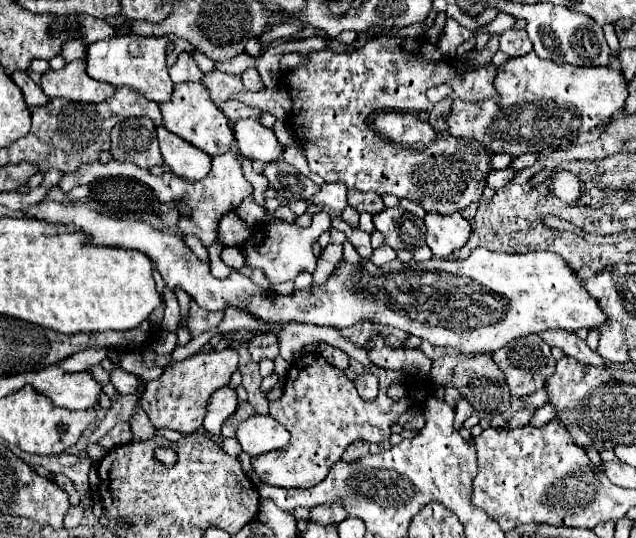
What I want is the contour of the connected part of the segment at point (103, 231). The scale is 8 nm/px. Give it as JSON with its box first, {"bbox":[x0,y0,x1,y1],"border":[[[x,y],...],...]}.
{"bbox":[26,201,608,357],"border":[[[54,201],[38,203],[26,213],[48,223],[74,225],[86,231],[94,245],[138,249],[156,263],[166,287],[184,289],[200,307],[218,311],[230,303],[234,307],[246,307],[248,313],[266,323],[296,321],[344,329],[358,321],[374,321],[398,327],[410,335],[416,335],[416,331],[434,331],[438,333],[438,345],[458,347],[466,357],[494,353],[512,339],[546,329],[578,331],[608,323],[598,299],[584,289],[576,271],[558,253],[550,251],[508,255],[478,247],[468,259],[430,259],[424,263],[402,263],[394,259],[384,267],[376,267],[372,261],[360,267],[340,261],[326,285],[312,285],[304,293],[294,291],[290,297],[276,295],[274,301],[268,301],[264,295],[274,295],[270,289],[256,287],[238,271],[232,271],[226,279],[212,277],[208,263],[200,261],[180,237],[146,223],[110,219],[84,205],[60,205]]]}

